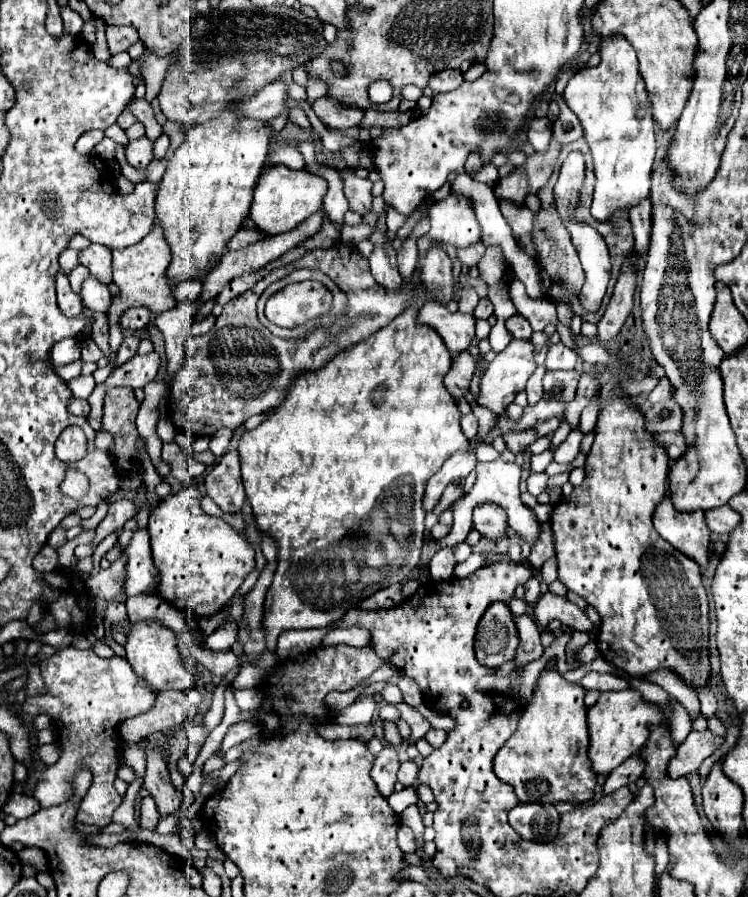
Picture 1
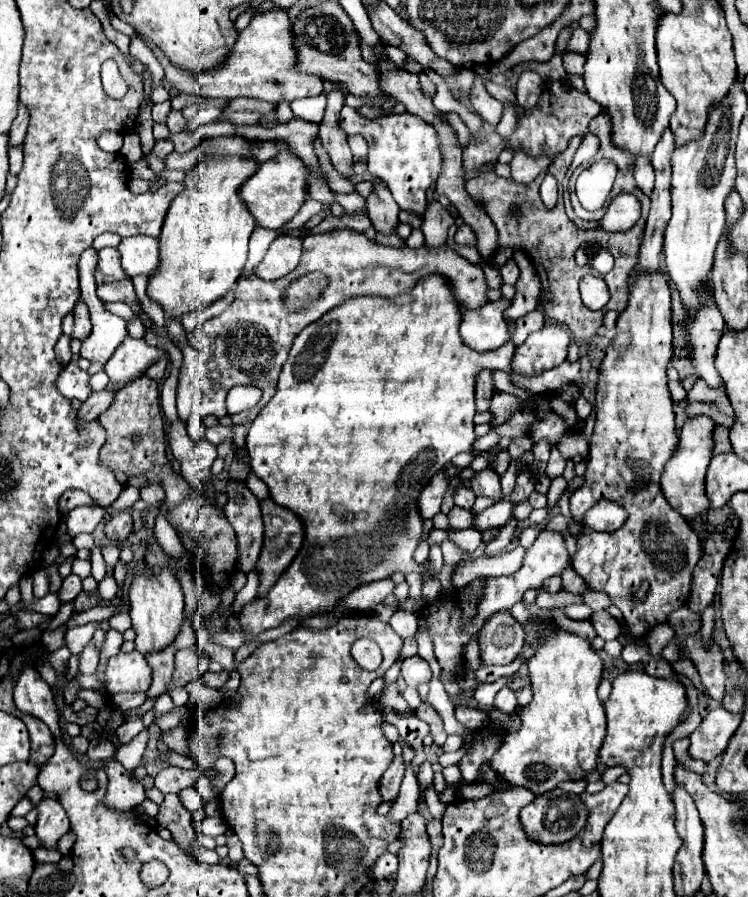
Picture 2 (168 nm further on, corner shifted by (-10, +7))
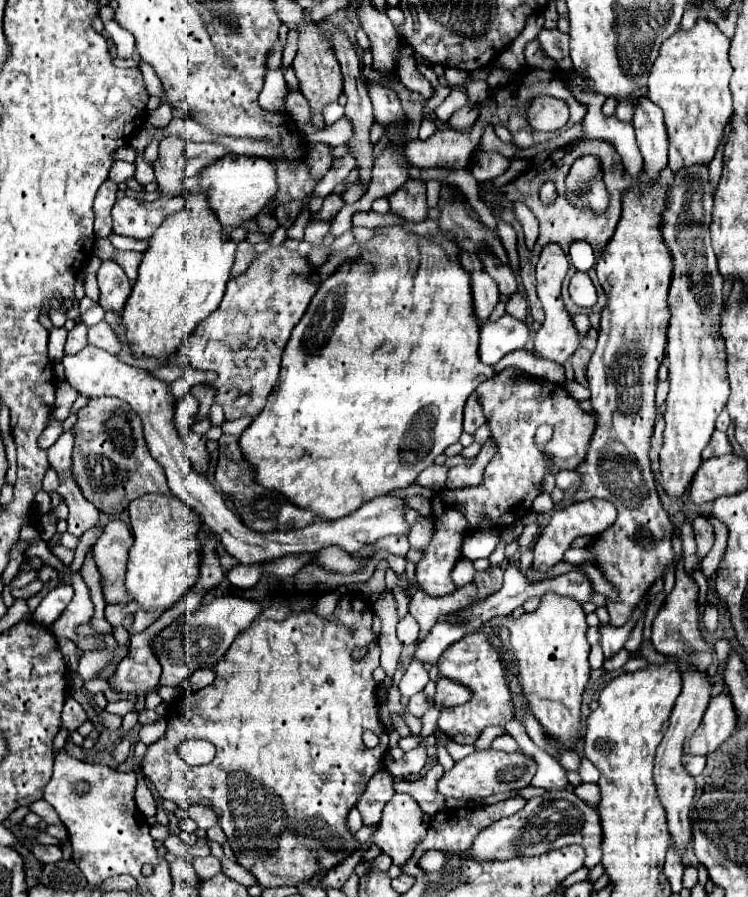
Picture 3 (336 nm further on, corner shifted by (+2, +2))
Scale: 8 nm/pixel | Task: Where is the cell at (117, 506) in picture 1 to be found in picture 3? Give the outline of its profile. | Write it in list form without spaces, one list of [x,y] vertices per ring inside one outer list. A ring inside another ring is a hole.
[[[112,519],[98,541],[94,543],[94,561],[110,591],[104,591],[106,603],[128,603],[130,597],[124,593],[124,565],[128,559],[128,549],[132,545],[132,535],[128,525],[120,519]]]

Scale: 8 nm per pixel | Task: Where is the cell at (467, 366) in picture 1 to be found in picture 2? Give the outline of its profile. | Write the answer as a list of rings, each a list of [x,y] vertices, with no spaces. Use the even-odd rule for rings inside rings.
[[[482,370],[478,374],[478,382],[476,382],[476,410],[478,412],[486,412],[490,406],[490,400],[494,396],[494,376],[490,370]]]

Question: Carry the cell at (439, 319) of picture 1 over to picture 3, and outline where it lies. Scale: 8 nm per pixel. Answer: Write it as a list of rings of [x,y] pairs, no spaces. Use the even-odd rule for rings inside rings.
[[[504,313],[496,321],[482,321],[480,323],[480,345],[478,357],[486,365],[496,365],[506,353],[522,349],[528,341],[528,327],[524,321],[514,319],[512,315]]]

